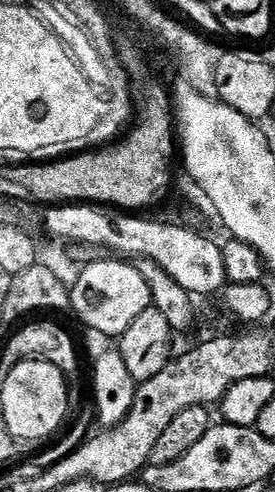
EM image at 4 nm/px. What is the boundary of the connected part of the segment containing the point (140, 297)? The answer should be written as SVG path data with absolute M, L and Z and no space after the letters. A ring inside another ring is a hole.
M103 257L95 263L87 263L81 268L78 280L72 283L70 305L73 314L78 314L88 326L102 335L121 337L144 313L144 309L152 306L152 296L148 281L138 272L133 262L123 261L118 257ZM126 262L126 263L121 263Z

